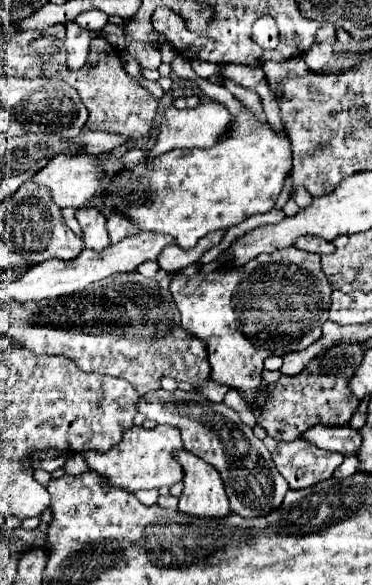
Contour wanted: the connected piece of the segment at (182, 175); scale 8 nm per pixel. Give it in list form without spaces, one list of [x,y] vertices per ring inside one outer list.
[[[243,111],[233,117],[233,127],[227,139],[215,143],[211,149],[173,149],[151,161],[135,165],[131,171],[123,169],[111,173],[105,183],[103,199],[109,211],[121,211],[131,219],[139,231],[167,233],[181,249],[191,249],[203,235],[239,225],[255,213],[267,213],[275,207],[281,193],[285,175],[291,171],[291,143],[287,135],[273,133],[269,125],[259,123],[251,111]]]

